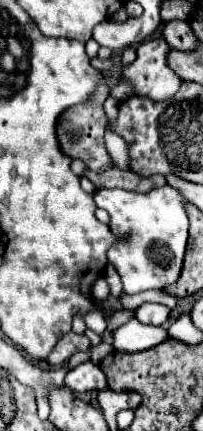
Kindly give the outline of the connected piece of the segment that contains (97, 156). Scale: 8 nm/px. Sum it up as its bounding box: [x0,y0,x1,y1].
[57,84,113,172]

